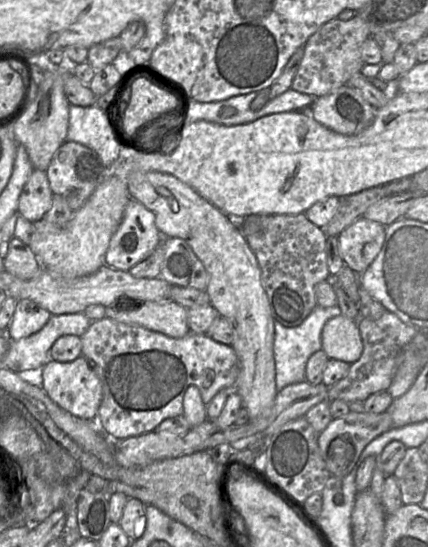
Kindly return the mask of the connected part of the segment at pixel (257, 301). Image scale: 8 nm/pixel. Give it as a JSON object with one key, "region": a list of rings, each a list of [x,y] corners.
{"region":[[[136,171],[128,177],[130,198],[155,215],[163,238],[182,238],[203,263],[208,276],[206,292],[218,315],[231,325],[231,347],[237,355],[240,373],[233,389],[242,400],[250,421],[270,416],[277,389],[273,354],[274,318],[261,280],[258,261],[238,223],[200,196],[174,175],[158,171]]]}

